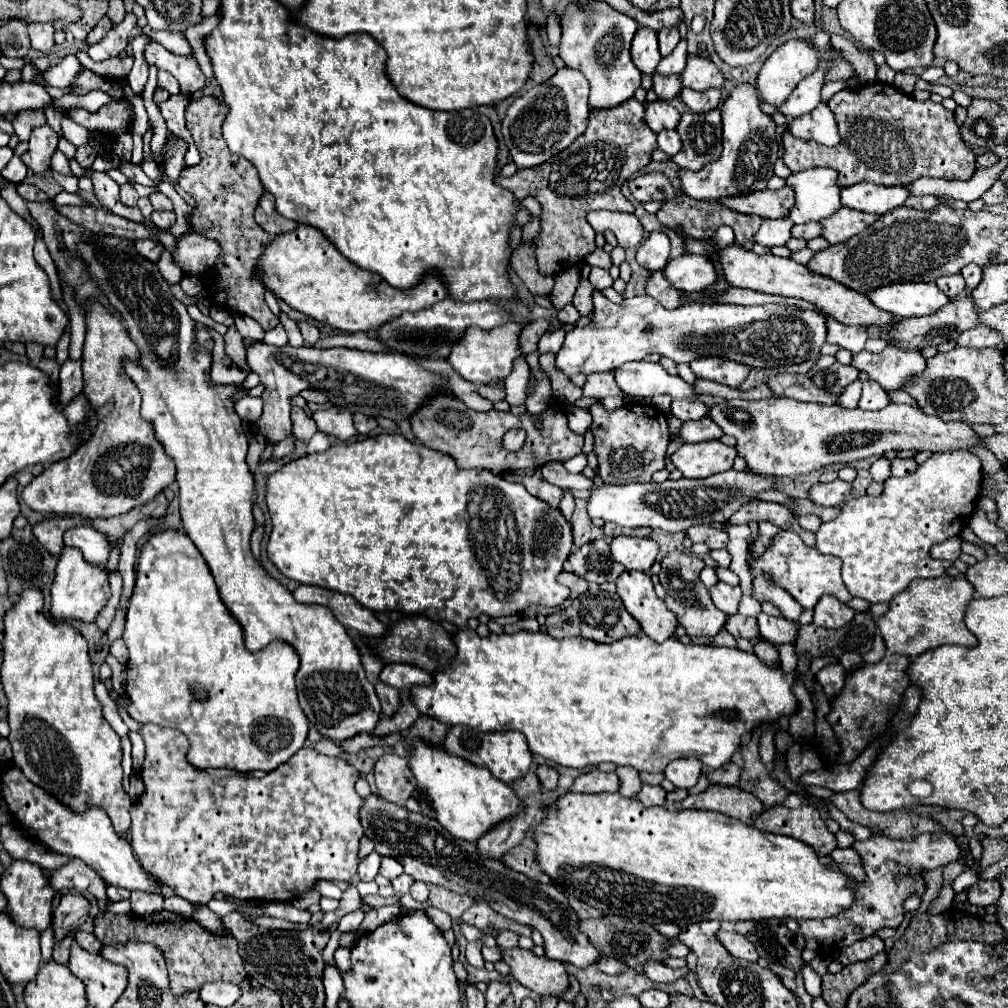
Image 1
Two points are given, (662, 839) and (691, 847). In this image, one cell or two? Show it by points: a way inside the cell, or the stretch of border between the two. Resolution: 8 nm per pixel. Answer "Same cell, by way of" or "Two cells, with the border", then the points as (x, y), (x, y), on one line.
Same cell, by way of (677, 839)

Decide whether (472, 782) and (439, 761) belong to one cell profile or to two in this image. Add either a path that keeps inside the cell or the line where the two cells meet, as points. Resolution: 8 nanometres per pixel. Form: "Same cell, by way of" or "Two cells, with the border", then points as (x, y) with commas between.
Same cell, by way of (458, 775)

